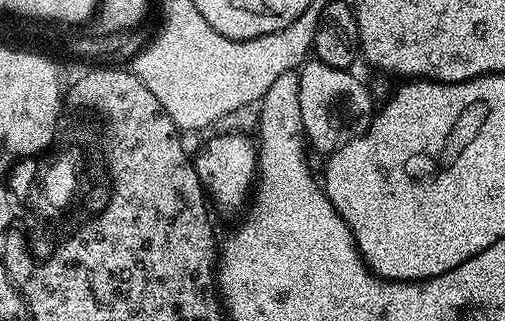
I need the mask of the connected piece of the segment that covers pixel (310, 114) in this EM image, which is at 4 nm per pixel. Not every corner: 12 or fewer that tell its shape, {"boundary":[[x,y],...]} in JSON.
{"boundary":[[310,58],[299,113],[312,148],[332,153],[374,114],[352,70]]}

